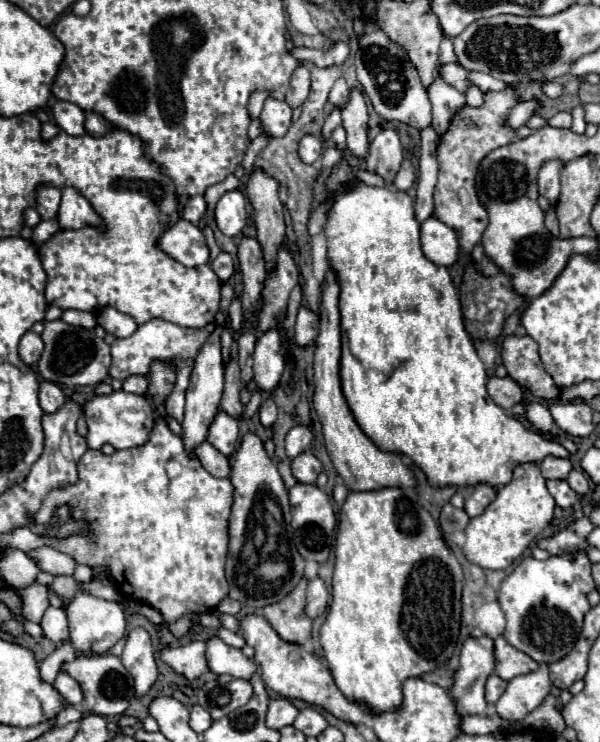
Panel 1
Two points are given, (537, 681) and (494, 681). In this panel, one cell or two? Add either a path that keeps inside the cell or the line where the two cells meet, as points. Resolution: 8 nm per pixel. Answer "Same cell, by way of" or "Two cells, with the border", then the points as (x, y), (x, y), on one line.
Two cells, with the border (493, 707), (495, 703), (500, 699), (500, 696), (502, 696), (502, 694), (504, 694), (504, 692), (506, 691), (508, 683)

